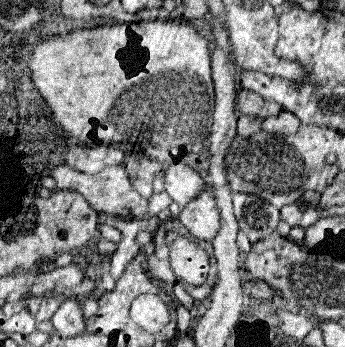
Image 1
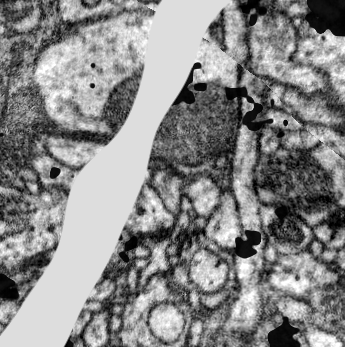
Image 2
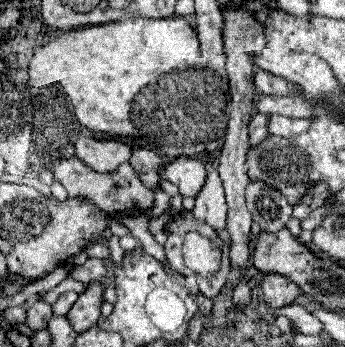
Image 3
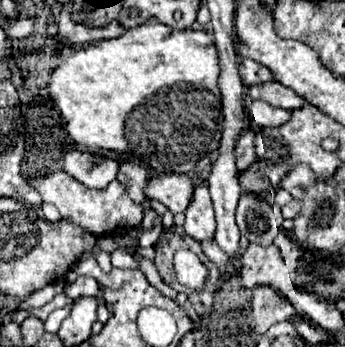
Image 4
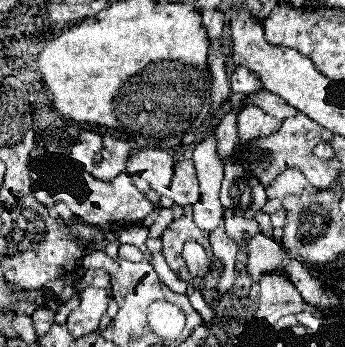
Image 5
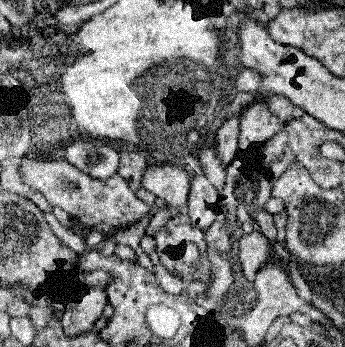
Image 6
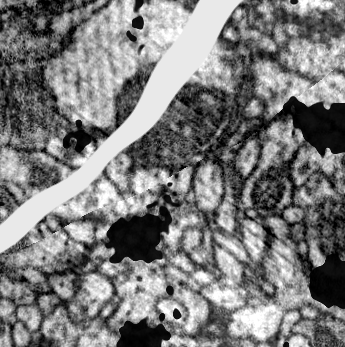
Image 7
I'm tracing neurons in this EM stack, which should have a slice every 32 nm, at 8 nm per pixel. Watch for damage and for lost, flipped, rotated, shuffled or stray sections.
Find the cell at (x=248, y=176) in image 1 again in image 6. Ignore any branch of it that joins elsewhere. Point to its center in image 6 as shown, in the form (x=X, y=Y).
(x=300, y=143)

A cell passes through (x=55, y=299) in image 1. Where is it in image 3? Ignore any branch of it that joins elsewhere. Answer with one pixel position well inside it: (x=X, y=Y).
(x=61, y=308)

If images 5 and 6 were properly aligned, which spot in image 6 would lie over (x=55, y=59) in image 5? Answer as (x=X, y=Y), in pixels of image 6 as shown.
(x=74, y=76)

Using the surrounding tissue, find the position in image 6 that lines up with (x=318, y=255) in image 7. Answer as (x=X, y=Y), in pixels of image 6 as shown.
(x=295, y=245)

